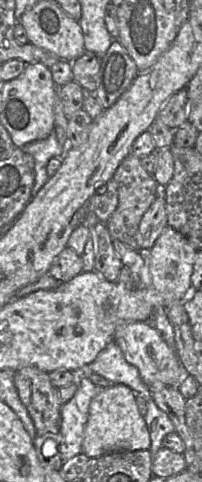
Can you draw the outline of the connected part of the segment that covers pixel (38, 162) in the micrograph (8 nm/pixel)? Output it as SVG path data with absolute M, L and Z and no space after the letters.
M54 130L47 138L33 141L22 147L22 151L32 155L34 159L35 180L32 188L32 197L38 193L49 179L47 175L49 160L53 157L62 158L67 147L68 140L66 144L59 143Z

